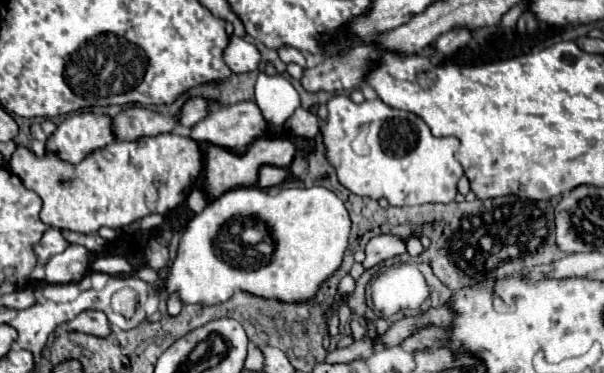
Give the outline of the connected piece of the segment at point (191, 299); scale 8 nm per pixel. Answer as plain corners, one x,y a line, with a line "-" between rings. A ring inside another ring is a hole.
246,186
246,188
232,188
214,202
210,202
200,214
194,214
180,238
176,256
172,264
166,264
164,268
158,270
158,278
162,280
162,286
156,290
156,296
162,300
168,300
172,294
178,294
182,304
202,304
202,306
216,306
222,302
228,302
238,290
248,292
258,298
274,298
280,302
310,302
314,294
322,288
322,282
326,282
334,272
342,266
344,252
348,248
348,238
350,238
350,214
344,206
344,202
330,192
328,188
322,186
312,186
312,188
288,188
288,186
274,186
262,189
257,186
-
242,218
256,218
266,222
270,228
270,236
276,240
274,242
274,254
268,264
256,266
254,270
244,270
244,268
232,268
216,250
214,246
214,236
220,232
220,228
228,220
242,220

